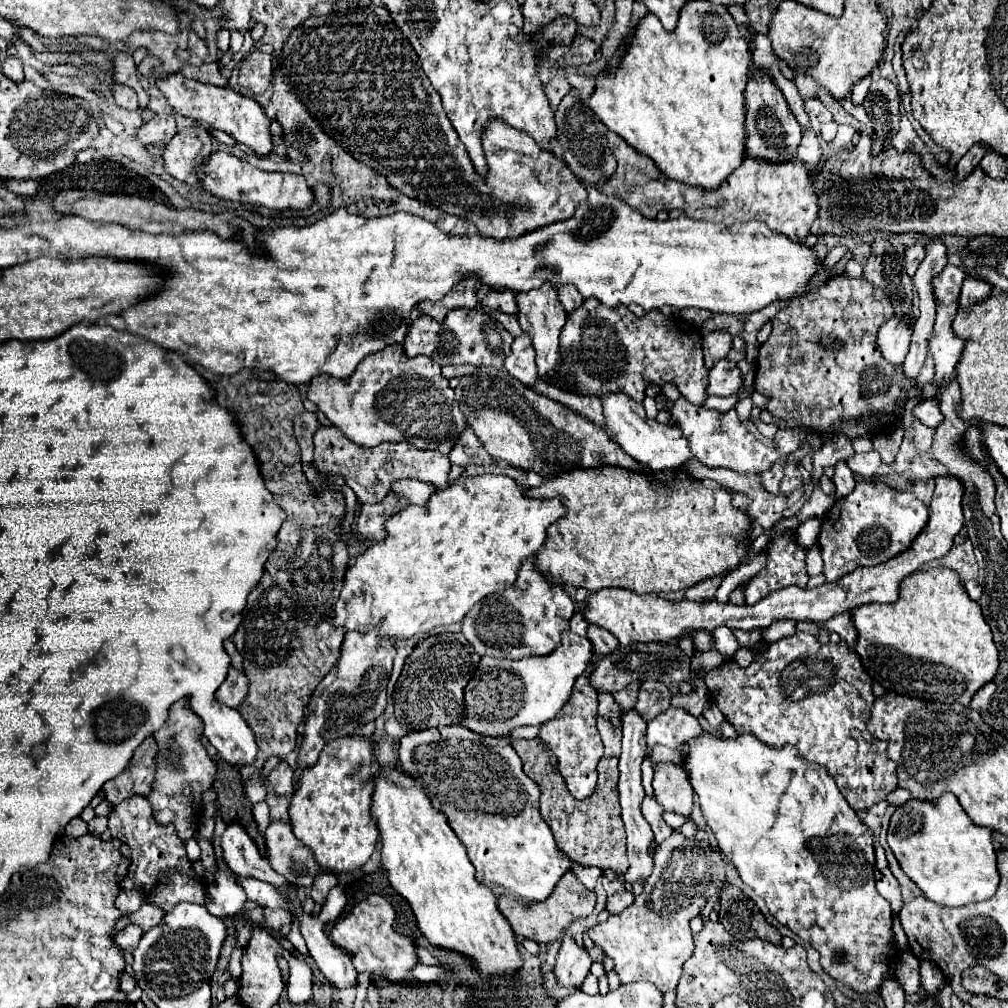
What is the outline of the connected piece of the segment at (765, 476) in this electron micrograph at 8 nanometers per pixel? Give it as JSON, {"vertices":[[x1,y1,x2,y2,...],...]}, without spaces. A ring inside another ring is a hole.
{"vertices":[[780,461,774,465,774,469,766,471,766,473,760,473,760,481,762,481,762,487,768,491,768,493,780,493,780,479,783,479,783,466]]}

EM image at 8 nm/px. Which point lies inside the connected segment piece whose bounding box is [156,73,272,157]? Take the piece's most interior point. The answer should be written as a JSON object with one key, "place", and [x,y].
{"place":[241,117]}

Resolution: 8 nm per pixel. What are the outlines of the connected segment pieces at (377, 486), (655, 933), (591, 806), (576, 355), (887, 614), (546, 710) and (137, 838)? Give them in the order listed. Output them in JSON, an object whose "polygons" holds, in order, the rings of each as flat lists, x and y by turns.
{"polygons":[[[320,427,314,435,314,463,322,475,334,473,342,475,346,485,354,491,361,504,376,504,390,491,392,483,398,479,418,479,432,483,440,489,448,485,450,459,438,451,422,451,408,441,402,443,380,443,376,447,354,445,336,427]],[[674,831,662,841,654,855,654,871,646,879,644,891,636,901,608,921,598,923,588,931,590,939,616,963,616,973,622,984,632,981,650,981,664,993,674,989,682,975,682,965,694,953,690,933,690,919,708,903,710,893,724,885,724,855,712,849,700,849,694,839,686,839]],[[522,739,512,743,518,751,524,773,530,775,540,791,540,813,544,821,550,825,554,833,556,847,570,857,570,861,580,865,596,865,600,869,614,869,624,873,628,869,626,855,626,833,624,823,620,819,620,801,618,801,618,757,602,757,598,763,598,781,594,795,586,801,578,801,570,797,564,777,560,777,556,755,548,749,548,745,540,739]],[[594,297,586,299,574,313,566,315,566,325,562,327,560,333,560,351,562,351,562,361,558,365,558,377,560,383,576,393,576,383,584,389,586,395,594,397,604,397,610,393,626,393,634,397,634,401,642,403,646,397,646,387,648,385,664,385,672,383,678,387,684,399,704,405,708,393,708,369,704,367,702,359,702,335,700,329,684,323,676,317,666,317,660,311,650,311,644,317,636,317,628,307,604,307,600,301,594,301]],[[948,567,914,571,902,579,896,603,868,603,854,607,850,615,858,633,854,651,870,679,886,691,970,705,970,697,998,671,998,651,980,605,968,597,958,575]],[[572,631,562,633,560,647,546,657,526,657,516,661,482,657,464,691,466,709,462,727,486,737,508,737,516,727,542,725,554,719,568,703,574,681,592,659,592,643]],[[130,797,130,799,114,805,112,813,108,815,108,829,110,829,112,837,122,841,120,853,126,859,130,859,128,873,118,881,120,889,142,891,144,903,152,903,166,913,172,911,182,901,204,905,204,895,206,895,204,887,206,885,194,873,192,863,188,865,184,843,172,835,172,833,176,833,173,824,160,827,154,821,152,807,146,801,146,797]]]}

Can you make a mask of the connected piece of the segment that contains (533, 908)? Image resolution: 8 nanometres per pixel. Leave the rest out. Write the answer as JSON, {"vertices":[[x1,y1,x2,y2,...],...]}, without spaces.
{"vertices":[[568,869,564,873,564,877,558,881,554,893,542,901,542,903,532,903,532,905,526,905,514,897,498,897,498,909,502,911,502,915,510,921,514,933,518,937,530,937,534,939,536,943,552,943,556,941,568,927,574,919,578,917,586,917,594,911,594,903,596,903,596,895,594,891,586,889,574,875,572,869]]}

